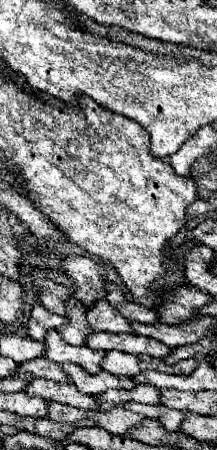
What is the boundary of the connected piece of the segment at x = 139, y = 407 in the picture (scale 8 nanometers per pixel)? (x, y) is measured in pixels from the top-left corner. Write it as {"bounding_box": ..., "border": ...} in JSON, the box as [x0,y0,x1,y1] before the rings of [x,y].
{"bounding_box":[124,402,186,432],"border":[[[128,402],[128,404],[124,404],[124,408],[132,410],[132,412],[138,412],[138,414],[142,414],[142,416],[146,416],[146,418],[156,418],[156,420],[160,420],[162,426],[164,426],[168,432],[180,430],[180,424],[182,424],[182,420],[184,420],[184,416],[186,416],[184,412],[170,410],[170,408],[162,406],[162,404],[158,404],[158,406],[146,406],[146,404],[138,404],[138,402]]]}

